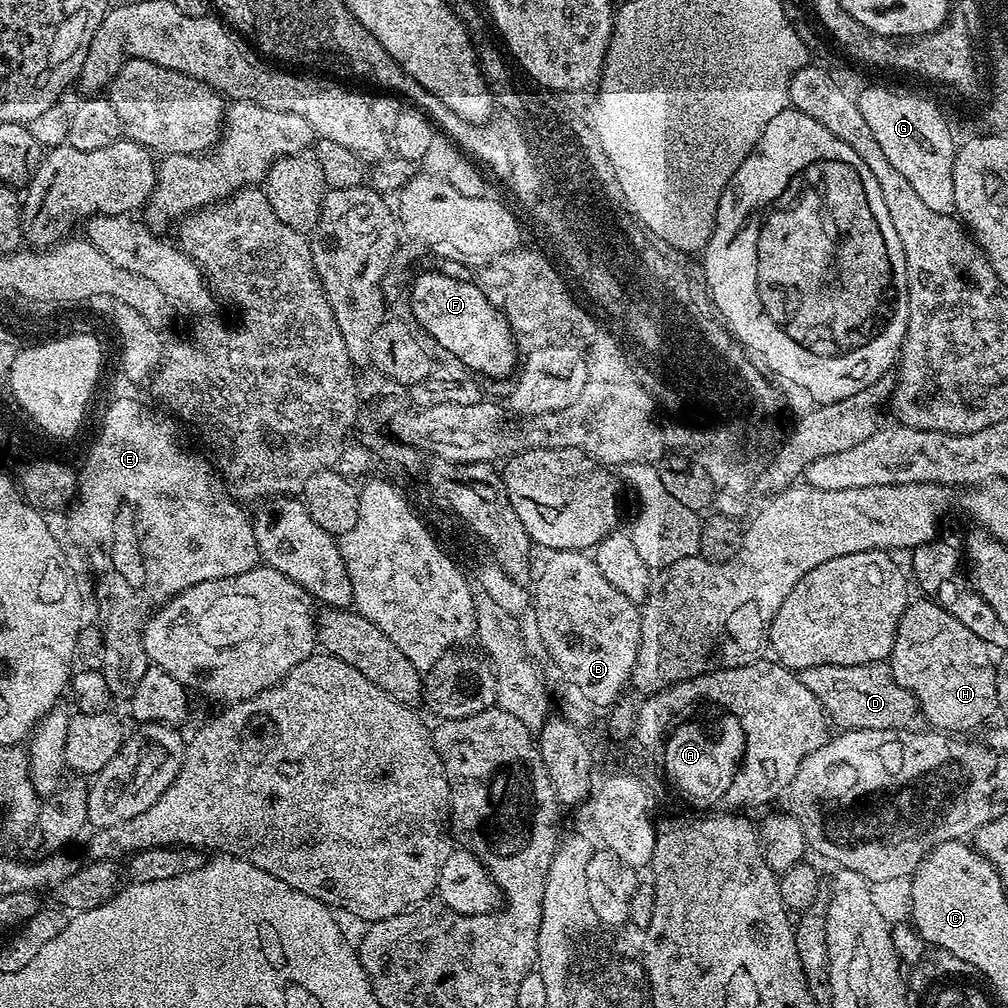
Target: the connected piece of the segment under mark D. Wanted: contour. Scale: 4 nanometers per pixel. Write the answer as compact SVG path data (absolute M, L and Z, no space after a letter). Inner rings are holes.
M887 663L863 664L862 666L810 666L799 669L802 686L818 698L829 721L837 729L861 728L878 734L892 734L897 728L907 728L918 716L914 694L906 690L892 673Z

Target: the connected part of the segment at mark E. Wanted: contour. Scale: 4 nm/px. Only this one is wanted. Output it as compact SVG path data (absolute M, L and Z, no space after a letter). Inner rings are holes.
M116 400L112 405L109 406L108 413L106 413L104 416L104 425L101 426L100 433L97 434L96 441L93 442L92 449L90 449L88 452L88 461L86 461L84 464L84 472L82 468L82 475L78 480L78 499L71 505L71 508L73 507L72 513L70 513L68 516L68 536L73 540L74 543L77 544L78 547L81 548L82 551L84 551L84 556L86 559L88 559L88 564L90 567L92 567L93 574L96 575L96 600L98 603L100 603L100 616L102 619L104 619L104 656L106 659L108 659L109 666L112 667L113 670L116 671L117 674L120 675L121 678L129 684L129 686L135 686L139 684L140 680L143 679L146 673L146 669L149 667L150 661L148 657L144 655L144 633L149 627L154 613L157 610L163 609L169 602L175 600L176 597L179 596L180 593L185 592L187 588L193 588L202 582L210 582L211 580L221 580L222 578L237 576L238 574L246 574L251 568L257 567L260 552L260 547L256 541L256 535L252 529L253 521L250 519L249 513L247 516L247 514L244 513L242 509L240 509L243 507L237 503L232 493L228 491L219 471L217 471L217 469L214 467L213 461L209 459L207 455L201 454L201 456L199 456L199 454L196 453L194 449L187 448L187 446L184 445L184 436L182 433L180 433L181 425L177 423L177 421L173 419L171 415L165 414L163 411L160 412L155 412L154 409L147 408L146 405L139 404L139 402L136 400Z

